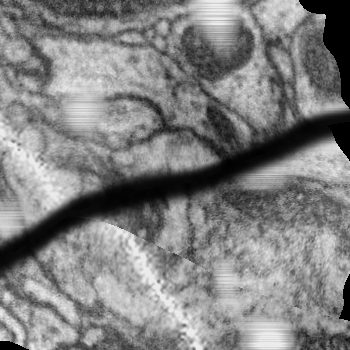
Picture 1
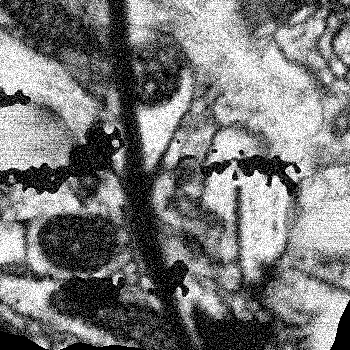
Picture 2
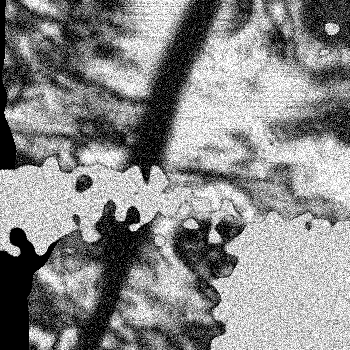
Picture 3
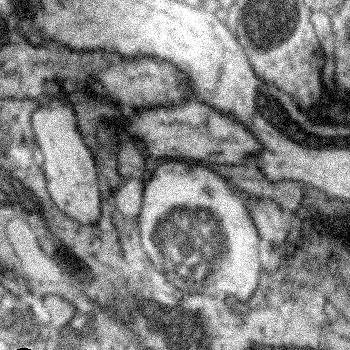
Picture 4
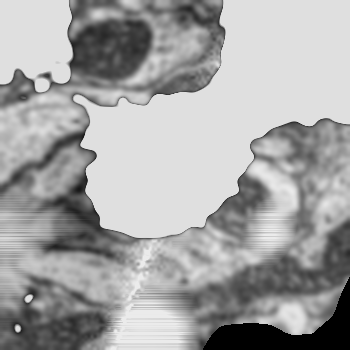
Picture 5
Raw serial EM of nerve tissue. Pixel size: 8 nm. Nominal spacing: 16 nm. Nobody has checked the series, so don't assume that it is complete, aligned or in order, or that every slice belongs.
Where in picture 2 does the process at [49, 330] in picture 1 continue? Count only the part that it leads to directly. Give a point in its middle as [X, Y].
[298, 43]

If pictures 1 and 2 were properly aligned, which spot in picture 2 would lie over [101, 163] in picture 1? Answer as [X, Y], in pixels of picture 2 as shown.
[176, 206]

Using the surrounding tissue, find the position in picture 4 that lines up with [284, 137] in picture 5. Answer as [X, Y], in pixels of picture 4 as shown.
[289, 226]

